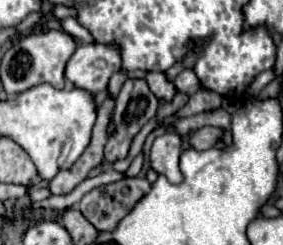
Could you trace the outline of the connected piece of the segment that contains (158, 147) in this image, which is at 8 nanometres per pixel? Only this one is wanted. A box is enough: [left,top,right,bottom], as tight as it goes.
[151,134,183,184]

